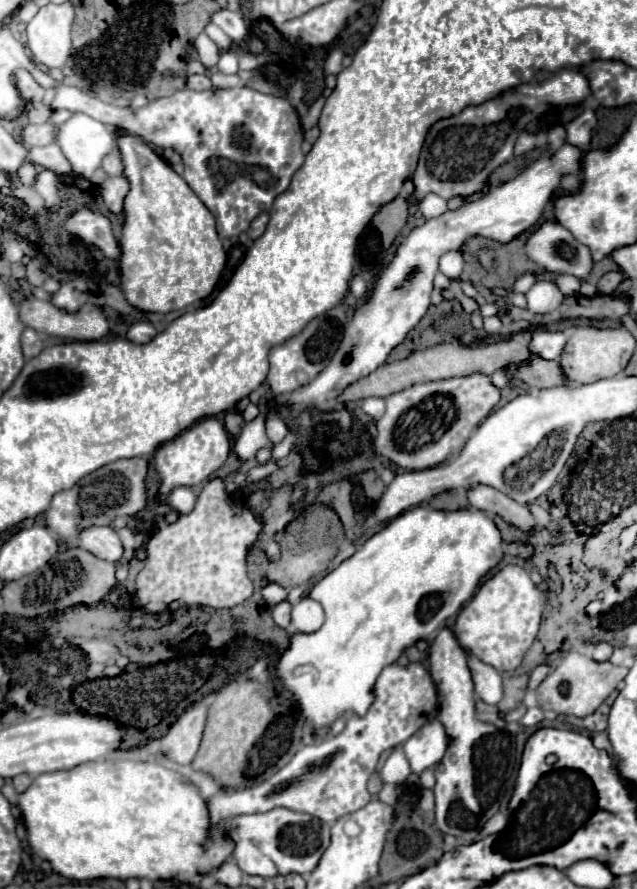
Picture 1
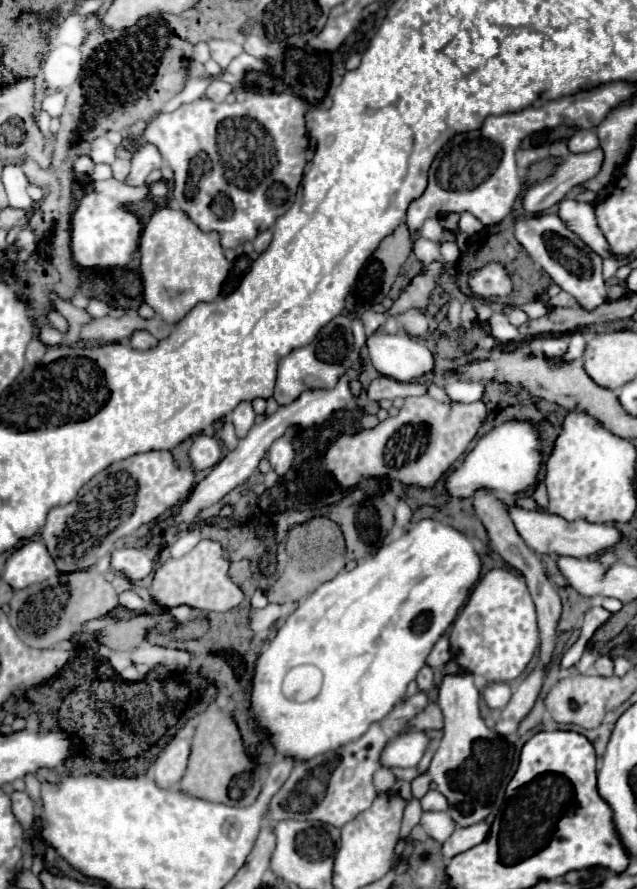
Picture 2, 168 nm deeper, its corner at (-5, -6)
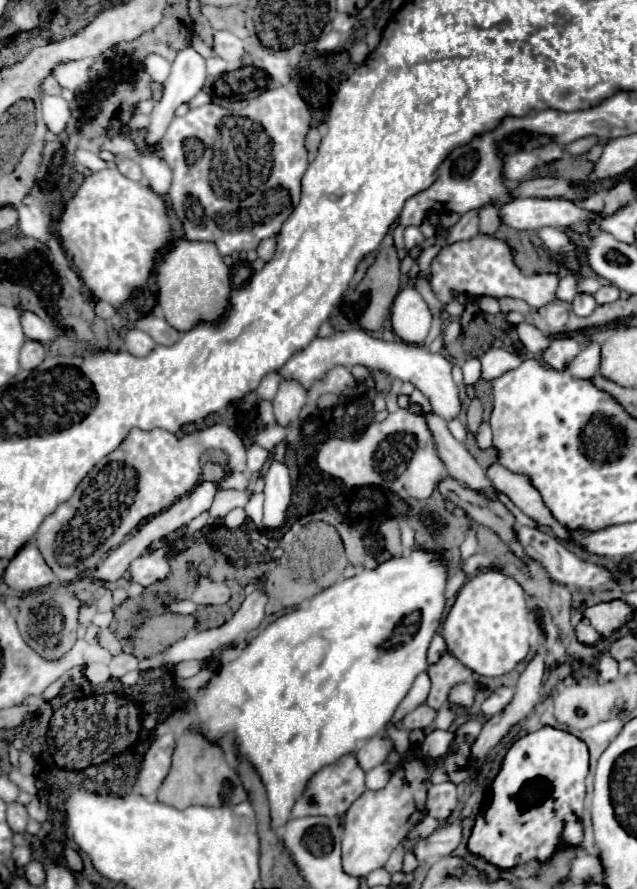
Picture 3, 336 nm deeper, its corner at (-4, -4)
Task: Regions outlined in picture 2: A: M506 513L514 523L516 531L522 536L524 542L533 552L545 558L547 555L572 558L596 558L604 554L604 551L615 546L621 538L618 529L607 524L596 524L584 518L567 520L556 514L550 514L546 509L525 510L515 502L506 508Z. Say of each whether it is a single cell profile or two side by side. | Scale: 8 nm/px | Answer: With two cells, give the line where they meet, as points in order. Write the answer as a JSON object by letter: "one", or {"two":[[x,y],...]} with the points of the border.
{"A":"one"}

